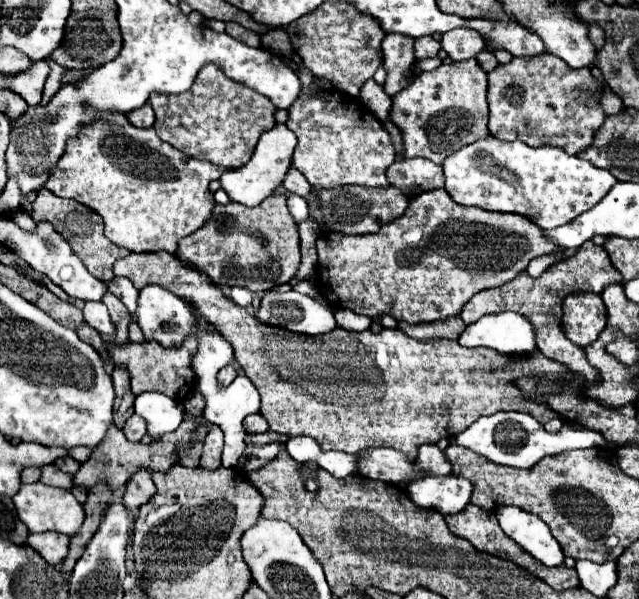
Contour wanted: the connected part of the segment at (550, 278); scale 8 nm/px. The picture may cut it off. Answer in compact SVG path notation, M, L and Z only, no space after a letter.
M586 241L580 251L564 261L554 263L552 267L548 267L540 279L532 279L526 271L520 273L514 281L502 285L502 287L494 287L494 289L486 289L480 291L478 295L474 295L462 309L460 319L470 325L474 321L478 321L484 315L490 313L498 313L498 311L514 311L514 313L522 313L526 315L526 319L530 319L530 323L536 329L536 345L538 349L554 361L560 361L564 365L568 365L574 373L582 375L586 381L594 381L594 377L598 377L598 373L594 369L590 369L590 363L584 357L584 351L580 347L576 347L572 341L566 339L566 335L560 329L560 317L562 317L562 301L566 295L572 293L580 293L580 291L594 291L594 293L602 293L608 285L612 283L620 283L622 275L614 269L608 253L604 251L604 247L594 245L592 241Z

